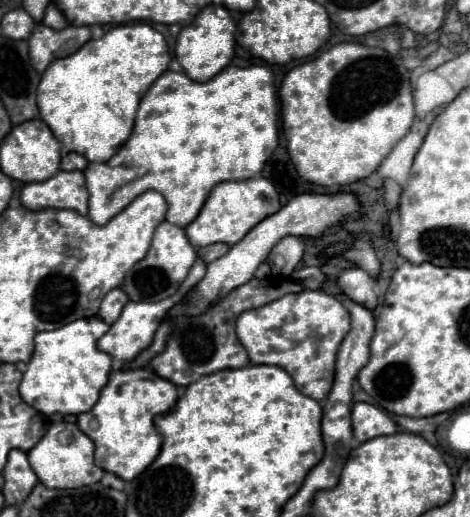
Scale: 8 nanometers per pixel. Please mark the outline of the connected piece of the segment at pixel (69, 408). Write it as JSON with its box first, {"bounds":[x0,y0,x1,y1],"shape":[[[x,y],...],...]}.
{"bounds":[20,317,112,415],"shape":[[[96,317],[68,323],[54,331],[42,331],[34,337],[34,353],[20,383],[22,399],[44,415],[80,415],[92,409],[100,391],[108,385],[112,357],[96,347],[98,339],[110,327]]]}

